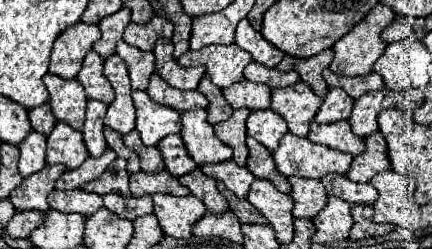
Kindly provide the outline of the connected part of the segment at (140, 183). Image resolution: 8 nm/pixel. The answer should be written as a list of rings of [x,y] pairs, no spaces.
[[[167,170],[161,172],[137,172],[129,176],[131,180],[131,194],[143,196],[143,194],[175,194],[175,196],[187,196],[189,188],[181,186],[175,176],[171,176]]]

